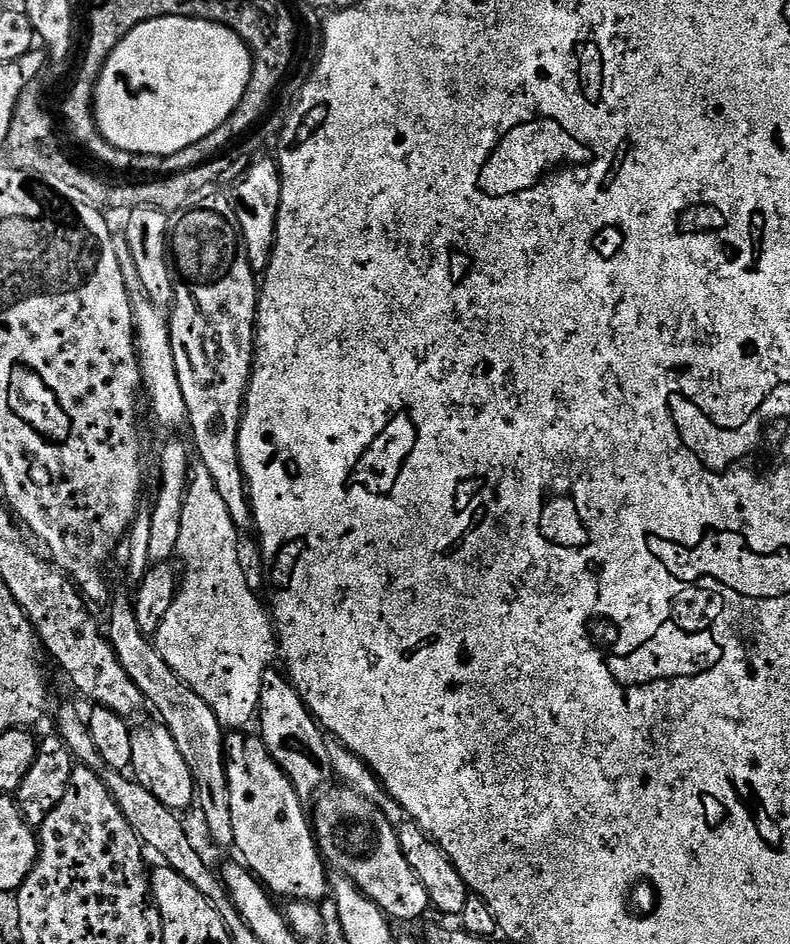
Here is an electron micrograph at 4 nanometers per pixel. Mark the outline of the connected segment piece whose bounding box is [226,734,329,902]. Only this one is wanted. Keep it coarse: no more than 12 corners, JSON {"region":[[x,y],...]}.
{"region":[[226,740],[235,847],[269,893],[320,902],[329,869],[305,805],[244,796],[250,756]]}

